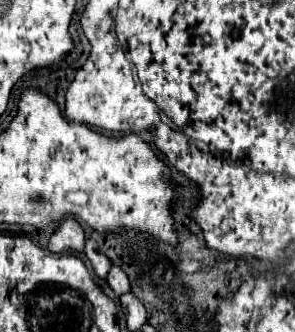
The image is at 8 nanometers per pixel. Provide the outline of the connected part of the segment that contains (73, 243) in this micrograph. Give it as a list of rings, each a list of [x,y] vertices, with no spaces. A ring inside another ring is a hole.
[[[71,216],[61,220],[49,238],[51,252],[67,252],[67,250],[83,252],[83,244],[85,244],[85,232],[81,224]]]

